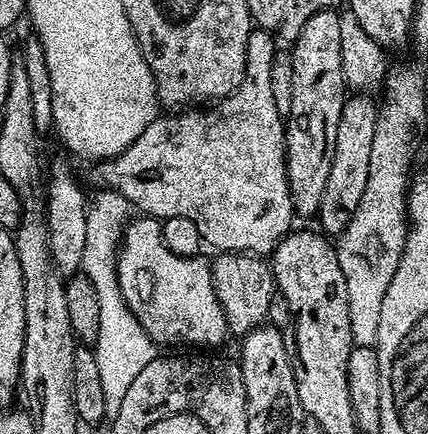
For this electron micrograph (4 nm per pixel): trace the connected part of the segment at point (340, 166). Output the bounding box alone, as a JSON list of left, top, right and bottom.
[317,93,379,237]

